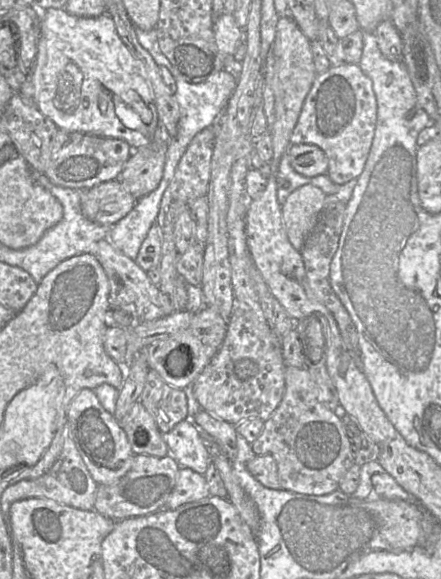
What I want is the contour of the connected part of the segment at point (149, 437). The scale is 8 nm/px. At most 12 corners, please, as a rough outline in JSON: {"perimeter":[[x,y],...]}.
{"perimeter":[[135,403],[120,423],[135,455],[168,456],[151,414]]}

